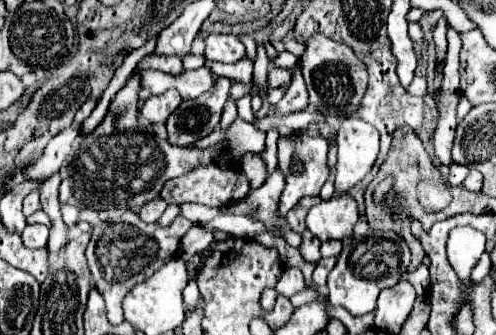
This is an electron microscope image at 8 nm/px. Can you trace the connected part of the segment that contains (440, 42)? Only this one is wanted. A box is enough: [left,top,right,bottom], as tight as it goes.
[433,16,447,62]

